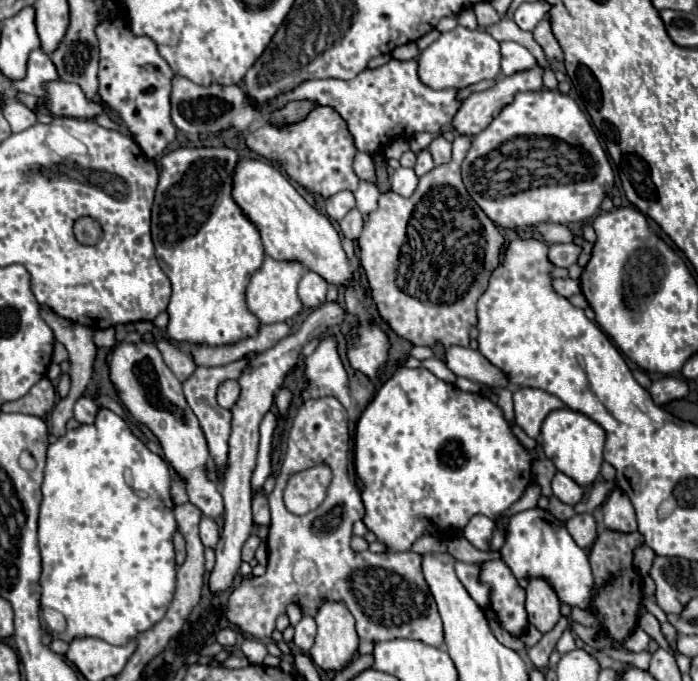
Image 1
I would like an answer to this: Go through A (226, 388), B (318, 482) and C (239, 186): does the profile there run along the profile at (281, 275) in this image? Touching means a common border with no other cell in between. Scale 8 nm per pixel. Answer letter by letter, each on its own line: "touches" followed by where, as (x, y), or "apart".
A: apart
B: apart
C: touches (287, 260)

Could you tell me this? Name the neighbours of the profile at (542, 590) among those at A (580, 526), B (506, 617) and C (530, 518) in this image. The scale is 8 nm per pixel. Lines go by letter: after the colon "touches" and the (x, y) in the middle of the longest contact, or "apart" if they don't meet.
A: apart
B: touches (525, 606)
C: touches (550, 584)

